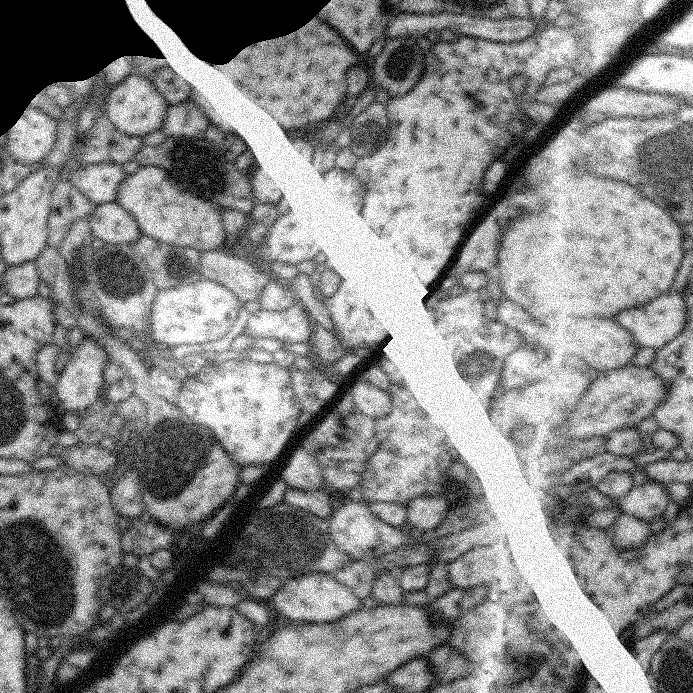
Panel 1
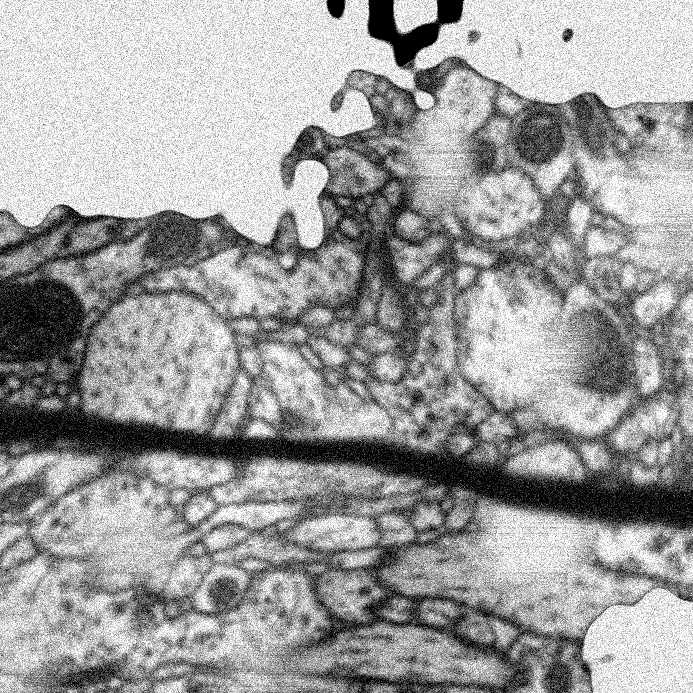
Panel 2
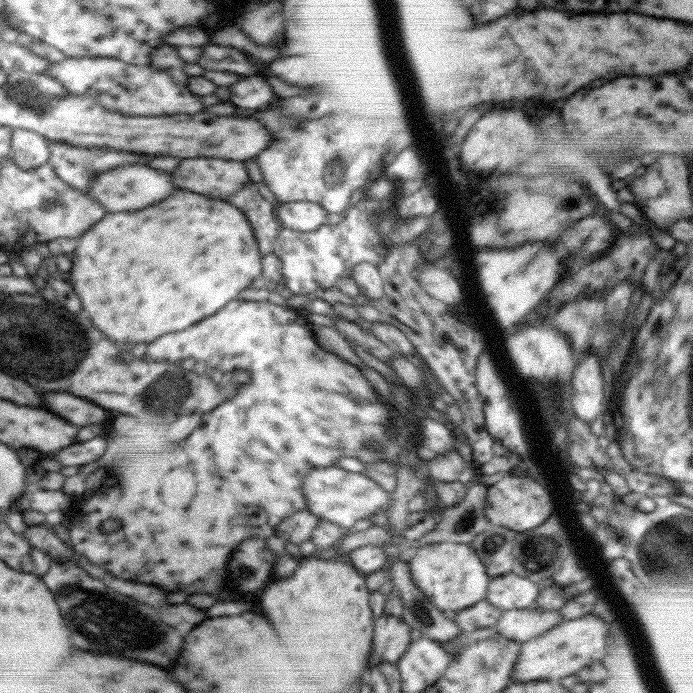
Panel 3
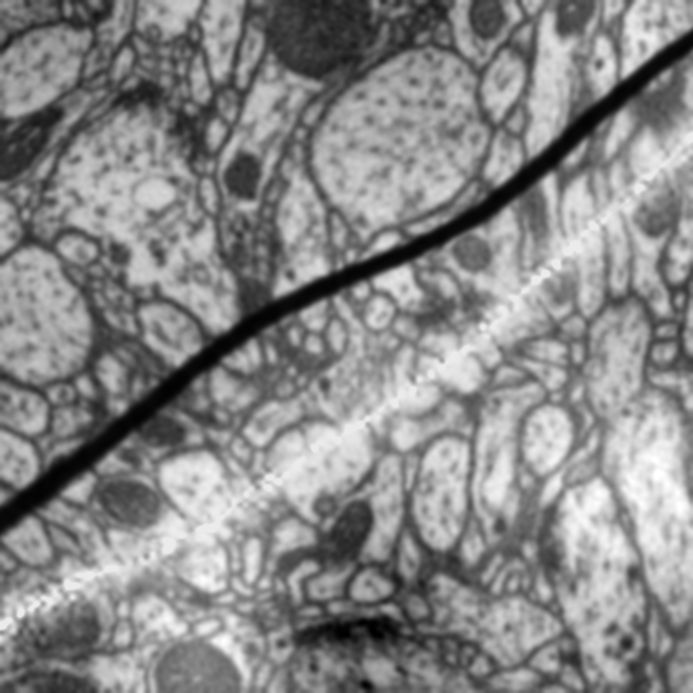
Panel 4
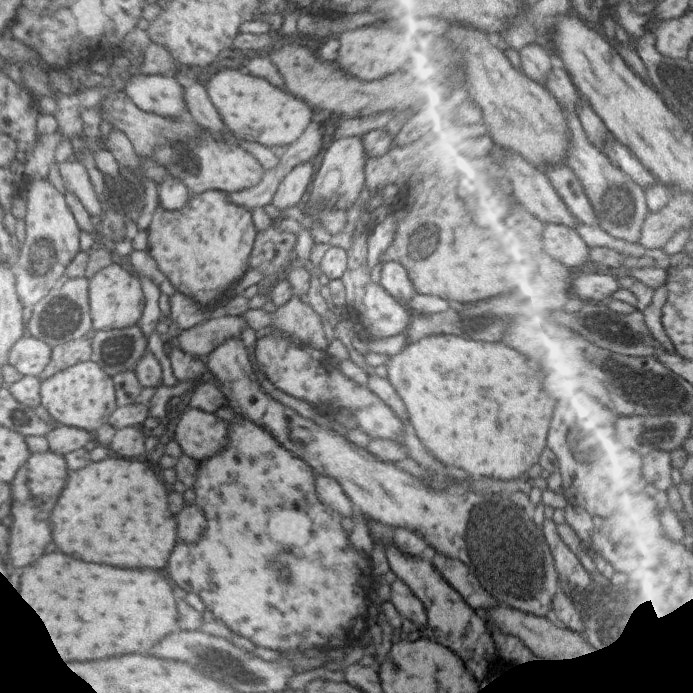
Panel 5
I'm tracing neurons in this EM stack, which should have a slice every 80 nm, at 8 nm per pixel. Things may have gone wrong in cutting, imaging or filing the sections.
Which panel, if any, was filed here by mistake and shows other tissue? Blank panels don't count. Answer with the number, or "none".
none

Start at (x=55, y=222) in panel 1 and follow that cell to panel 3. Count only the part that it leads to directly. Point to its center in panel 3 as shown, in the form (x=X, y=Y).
(x=520, y=623)

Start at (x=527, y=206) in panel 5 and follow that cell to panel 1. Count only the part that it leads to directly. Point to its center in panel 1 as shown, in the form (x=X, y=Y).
(x=482, y=565)

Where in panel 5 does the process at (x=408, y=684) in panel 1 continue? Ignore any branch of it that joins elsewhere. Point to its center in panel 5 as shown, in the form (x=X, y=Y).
(x=536, y=62)

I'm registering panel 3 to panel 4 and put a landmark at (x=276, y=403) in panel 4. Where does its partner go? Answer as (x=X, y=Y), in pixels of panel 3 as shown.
(x=462, y=424)

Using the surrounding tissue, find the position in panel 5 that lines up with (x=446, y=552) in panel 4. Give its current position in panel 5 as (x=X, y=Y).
(x=227, y=78)

